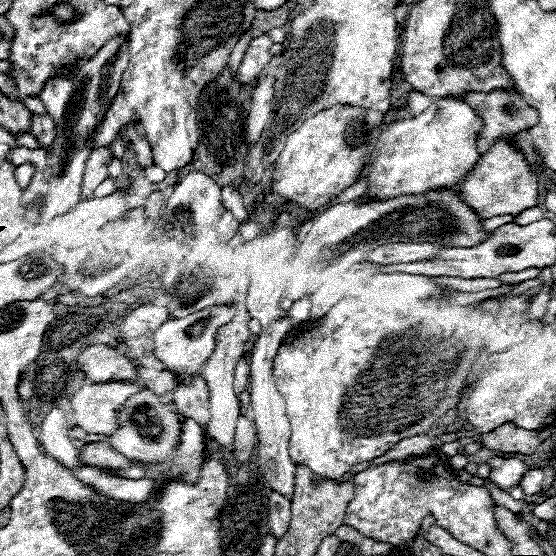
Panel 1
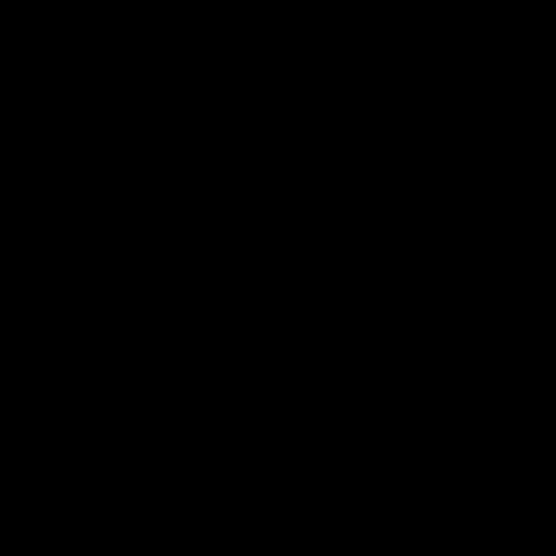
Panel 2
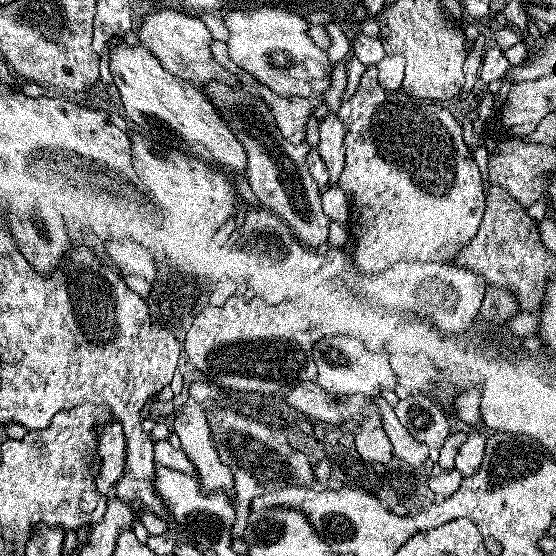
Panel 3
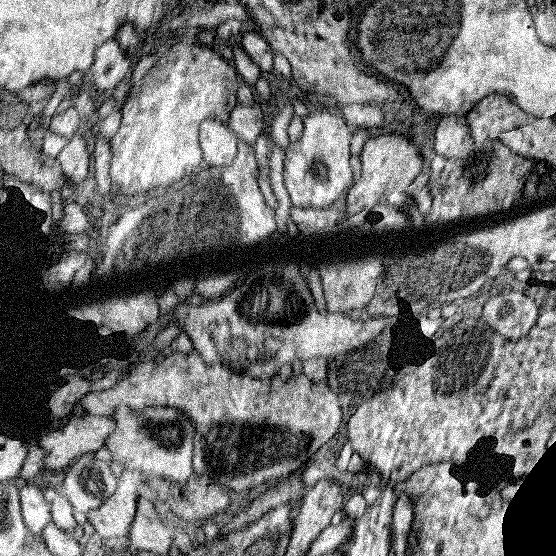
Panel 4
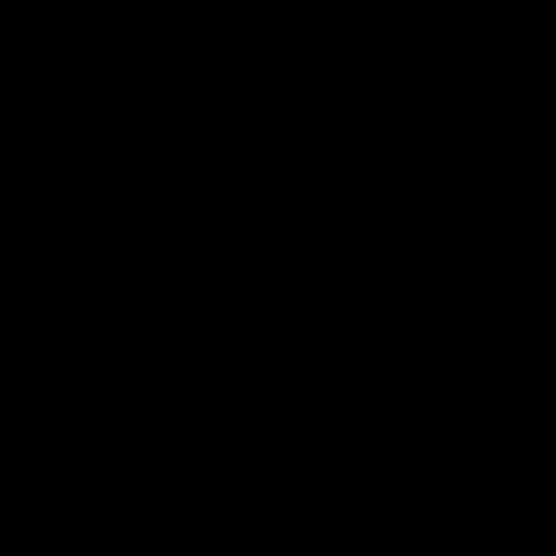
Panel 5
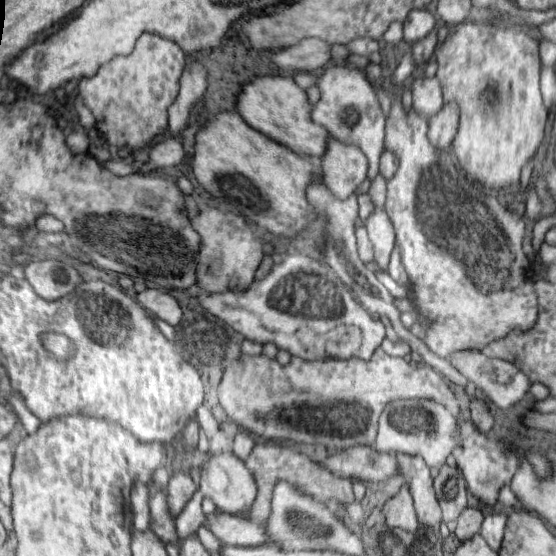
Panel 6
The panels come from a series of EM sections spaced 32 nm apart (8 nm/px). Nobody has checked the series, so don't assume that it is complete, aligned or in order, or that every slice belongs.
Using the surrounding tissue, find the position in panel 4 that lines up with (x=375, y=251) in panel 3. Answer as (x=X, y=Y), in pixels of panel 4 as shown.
(x=133, y=306)

